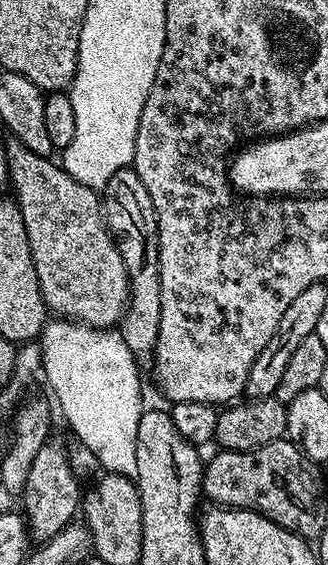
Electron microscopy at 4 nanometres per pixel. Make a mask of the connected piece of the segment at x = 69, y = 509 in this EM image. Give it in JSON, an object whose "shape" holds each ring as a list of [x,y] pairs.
{"shape":[[[47,443],[36,452],[32,461],[31,470],[28,471],[24,498],[26,509],[24,516],[29,526],[29,536],[35,542],[41,543],[55,537],[65,525],[71,524],[80,513],[80,479],[72,471],[67,446]]]}

